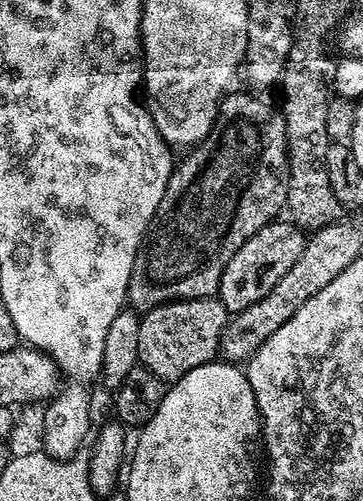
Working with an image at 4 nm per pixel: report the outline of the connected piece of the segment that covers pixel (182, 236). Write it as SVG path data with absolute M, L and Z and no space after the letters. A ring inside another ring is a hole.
M230 93L223 98L222 104L218 107L218 119L214 122L214 130L197 144L189 152L190 155L186 160L179 162L175 166L174 170L170 173L170 180L166 186L166 192L164 197L160 201L160 205L156 209L156 213L152 217L152 221L146 226L146 235L142 239L142 245L138 249L138 256L134 258L134 268L132 269L132 277L130 278L130 284L126 290L126 297L129 306L133 308L135 312L145 313L151 311L154 307L159 307L162 303L172 303L175 299L209 299L217 296L218 286L220 285L220 277L224 273L224 265L228 265L228 261L232 261L232 255L218 255L228 239L228 233L232 229L232 223L238 215L238 209L240 209L240 203L244 199L244 195L248 193L248 189L252 187L252 183L256 179L270 179L274 181L274 175L278 175L278 167L282 165L282 159L288 154L286 150L286 122L282 116L281 110L277 106L274 107L270 103L265 103L262 99L257 99L254 95L234 95Z

